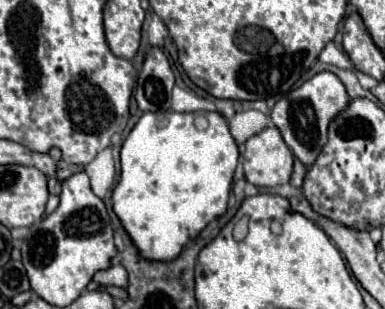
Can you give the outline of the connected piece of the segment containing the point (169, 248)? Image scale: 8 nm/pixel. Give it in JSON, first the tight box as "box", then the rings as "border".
{"box":[112,112,238,262],"border":[[[146,112],[122,144],[120,180],[112,192],[112,208],[136,248],[140,248],[140,256],[148,256],[154,262],[172,260],[212,220],[220,218],[226,212],[236,164],[238,146],[218,112]]]}

